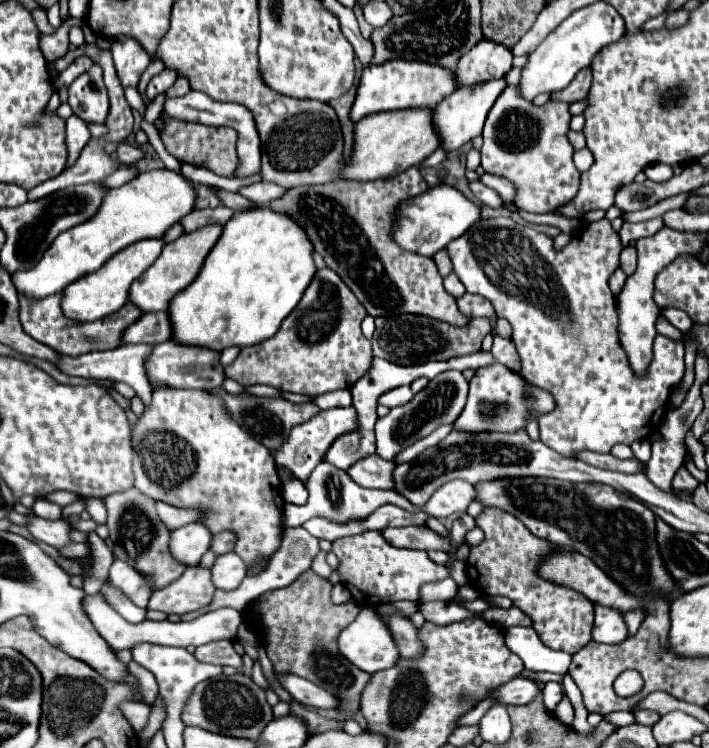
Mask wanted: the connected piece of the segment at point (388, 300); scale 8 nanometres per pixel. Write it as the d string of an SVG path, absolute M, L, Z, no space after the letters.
M413 166L395 178L365 184L333 180L327 184L289 188L281 198L271 200L269 208L289 216L305 230L325 264L345 280L371 316L411 312L433 316L449 324L467 324L469 318L461 316L455 298L443 288L435 262L397 248L389 238L391 220L399 202L425 192L425 186L427 182L419 168Z

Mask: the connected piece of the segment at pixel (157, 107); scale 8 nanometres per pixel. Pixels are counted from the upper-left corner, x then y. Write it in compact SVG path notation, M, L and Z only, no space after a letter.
M165 94L157 96L157 98L147 106L143 120L145 120L145 122L149 122L149 124L155 124L155 120L159 118L159 114L163 112L163 102L165 102Z

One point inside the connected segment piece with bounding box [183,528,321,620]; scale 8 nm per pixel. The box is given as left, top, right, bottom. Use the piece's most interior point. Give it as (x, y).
(298, 549)

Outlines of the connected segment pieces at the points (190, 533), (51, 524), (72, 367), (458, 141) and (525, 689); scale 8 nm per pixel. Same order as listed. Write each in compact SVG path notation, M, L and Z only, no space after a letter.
M193 522L171 532L169 552L177 562L185 566L195 566L199 564L201 556L209 550L209 540L209 530L201 522Z
M33 516L31 522L27 524L33 540L37 542L45 542L51 544L53 548L65 548L69 546L71 540L71 526L65 520L45 520L45 518L37 518Z
M121 344L119 348L113 348L113 350L105 350L105 352L87 352L87 354L81 354L81 356L59 356L53 366L67 374L67 376L83 376L83 378L95 378L95 380L113 380L113 382L125 382L129 386L133 386L133 390L137 392L137 396L143 400L145 406L151 404L151 394L153 394L153 388L145 376L145 368L143 368L143 360L145 356L149 354L149 344Z
M499 78L499 80L485 82L485 84L477 84L473 88L457 88L451 96L447 96L441 104L437 104L437 108L431 112L431 122L433 122L433 128L439 136L439 140L441 140L441 148L445 152L459 150L463 144L481 136L485 118L505 86L507 86L505 80Z
M513 678L511 682L503 684L501 688L493 690L493 694L501 704L529 704L531 700L535 700L541 694L539 686L527 678Z

